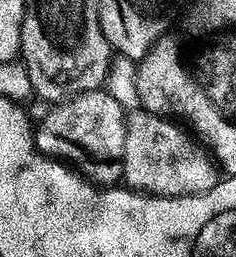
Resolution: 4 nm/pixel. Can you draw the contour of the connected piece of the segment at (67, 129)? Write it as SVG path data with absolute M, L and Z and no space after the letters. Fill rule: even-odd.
M105 90L80 92L55 103L51 108L54 109L39 124L37 121L34 132L35 148L44 157L69 162L95 186L117 185L124 176L124 138L128 115L126 109Z

